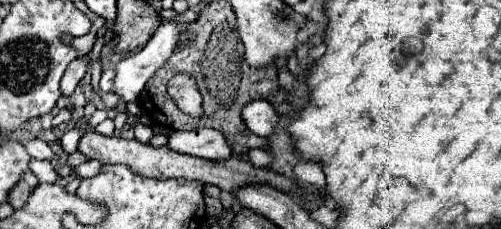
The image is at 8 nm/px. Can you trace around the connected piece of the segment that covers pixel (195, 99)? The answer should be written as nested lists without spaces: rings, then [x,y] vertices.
[[[184,72],[174,74],[168,80],[168,94],[172,96],[172,100],[176,102],[180,112],[184,112],[192,118],[202,116],[202,96],[200,96],[192,76],[188,76]]]

